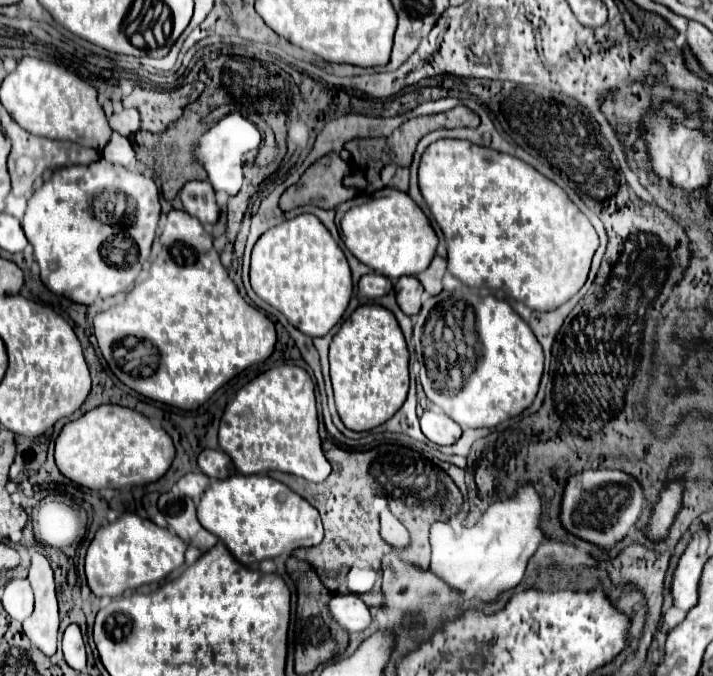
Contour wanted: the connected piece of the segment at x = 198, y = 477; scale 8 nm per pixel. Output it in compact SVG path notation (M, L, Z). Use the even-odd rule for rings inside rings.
M197 472L197 474L185 474L183 478L179 478L177 488L179 488L181 494L197 500L205 492L205 488L209 486L209 482L211 482L209 476L201 474L201 472Z

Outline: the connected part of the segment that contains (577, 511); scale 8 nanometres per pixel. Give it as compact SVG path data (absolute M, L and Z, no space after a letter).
M587 470L567 480L561 506L561 522L575 536L603 548L611 548L623 540L629 528L637 522L641 508L643 492L633 476L619 470Z

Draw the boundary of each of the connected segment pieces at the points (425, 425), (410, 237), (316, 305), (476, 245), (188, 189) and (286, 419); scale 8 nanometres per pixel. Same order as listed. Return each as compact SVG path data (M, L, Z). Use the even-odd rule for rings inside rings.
M425 412L421 416L421 430L431 442L439 446L455 444L461 436L461 426L441 412Z
M386 186L368 196L369 202L349 208L340 223L341 240L349 252L375 272L397 280L423 272L437 248L437 234L423 210L405 194Z
M313 214L285 220L257 240L251 254L251 286L263 302L283 312L297 330L311 338L325 336L341 320L353 292L343 250Z
M443 138L443 140L437 140L437 142L429 144L429 148L425 148L425 152L421 156L421 164L419 164L419 188L421 188L423 200L427 202L433 218L437 220L439 228L443 230L443 236L445 236L445 242L447 242L447 252L449 252L449 256L447 256L449 258L447 270L455 278L459 278L463 284L467 284L467 286L483 286L483 284L487 284L489 288L501 288L503 292L507 292L515 300L523 302L531 310L541 310L541 312L559 308L569 298L573 298L581 290L581 286L585 284L587 274L589 274L589 266L591 266L591 258L593 258L593 254L595 254L595 250L599 246L599 238L595 234L595 228L591 226L591 222L587 220L587 216L567 198L567 194L555 182L551 182L549 178L545 178L543 174L539 174L533 166L525 164L523 160L517 160L515 156L505 154L505 152L497 152L497 150L491 150L491 148L475 146L469 140Z
M187 182L181 190L183 208L201 220L201 224L215 224L219 218L219 206L209 182Z
M293 364L271 368L245 384L227 404L218 431L219 448L231 456L241 474L279 470L309 482L323 482L331 464L321 450L317 434L317 408L311 376Z

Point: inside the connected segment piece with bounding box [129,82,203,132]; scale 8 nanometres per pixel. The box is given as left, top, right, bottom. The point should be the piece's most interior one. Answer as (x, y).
(157, 109)

